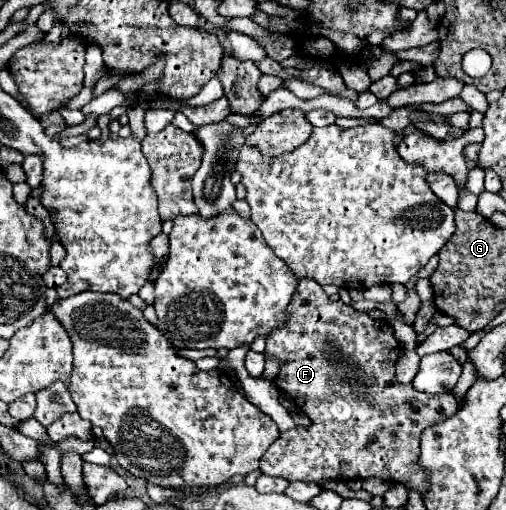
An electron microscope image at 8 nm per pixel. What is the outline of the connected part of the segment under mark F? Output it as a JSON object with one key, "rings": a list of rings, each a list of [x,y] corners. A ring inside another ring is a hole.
{"rings":[[[300,280],[298,282],[298,292],[292,300],[292,304],[288,306],[288,322],[274,330],[268,338],[266,338],[266,352],[272,354],[272,356],[278,356],[280,360],[280,374],[278,378],[274,380],[274,384],[288,392],[292,398],[294,398],[294,404],[298,410],[304,410],[304,414],[310,416],[312,424],[310,426],[294,426],[286,432],[280,434],[280,438],[268,448],[268,452],[262,456],[260,460],[260,470],[262,474],[268,474],[268,476],[282,476],[290,482],[294,480],[302,480],[302,482],[316,482],[320,484],[320,480],[332,480],[332,478],[338,478],[338,480],[352,480],[352,478],[382,478],[386,482],[402,482],[402,484],[408,484],[408,486],[414,486],[420,494],[426,492],[428,488],[428,476],[424,476],[422,468],[418,466],[418,456],[420,456],[420,434],[424,428],[432,426],[432,424],[438,424],[442,420],[446,420],[448,416],[452,416],[458,408],[458,402],[454,400],[452,394],[440,394],[440,396],[428,396],[424,392],[418,392],[412,388],[412,384],[400,384],[394,376],[394,362],[398,360],[400,356],[400,346],[398,346],[398,340],[394,338],[394,328],[390,324],[386,324],[384,320],[374,320],[370,318],[368,314],[362,314],[362,312],[356,312],[352,310],[350,306],[342,304],[342,302],[330,302],[330,298],[326,296],[326,292],[322,290],[320,284],[316,284],[314,280]]]}

